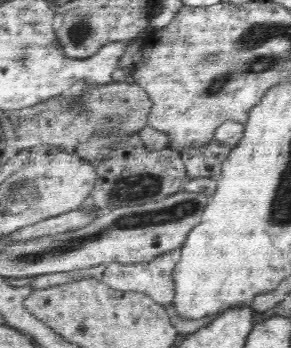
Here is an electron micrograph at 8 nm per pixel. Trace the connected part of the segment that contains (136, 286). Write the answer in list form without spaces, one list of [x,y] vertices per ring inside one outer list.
[[[181,248],[139,264],[108,263],[103,281],[121,292],[142,292],[158,304],[174,302],[174,280],[172,272],[180,261]]]

